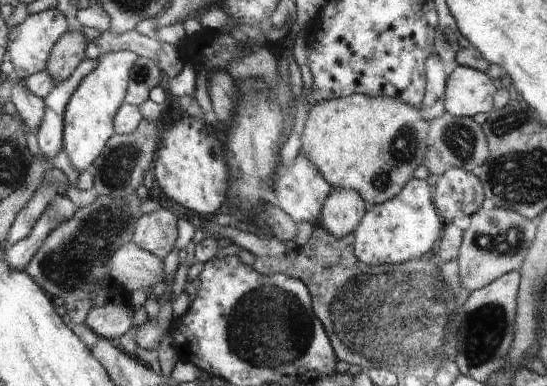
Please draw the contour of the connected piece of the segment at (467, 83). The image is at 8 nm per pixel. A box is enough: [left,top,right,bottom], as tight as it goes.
[445,65,496,117]

